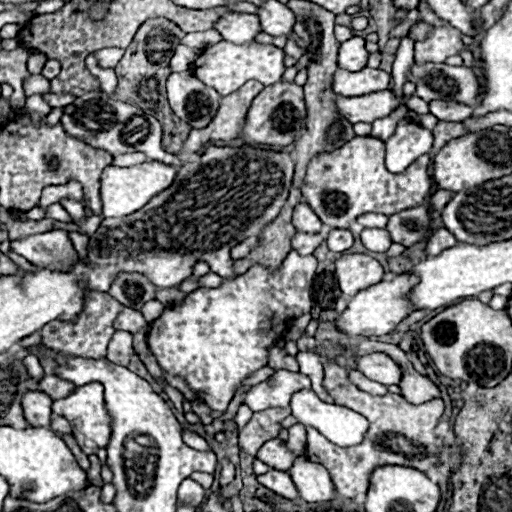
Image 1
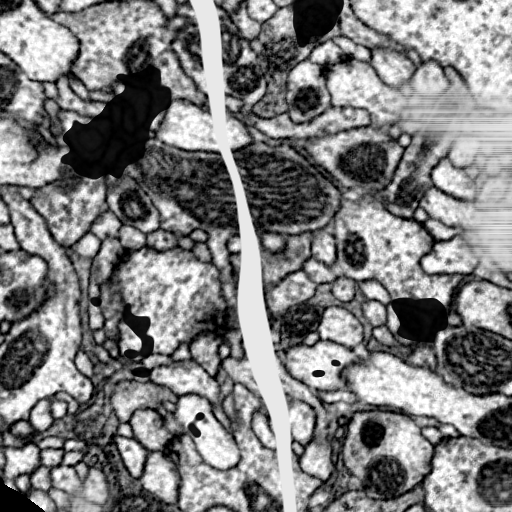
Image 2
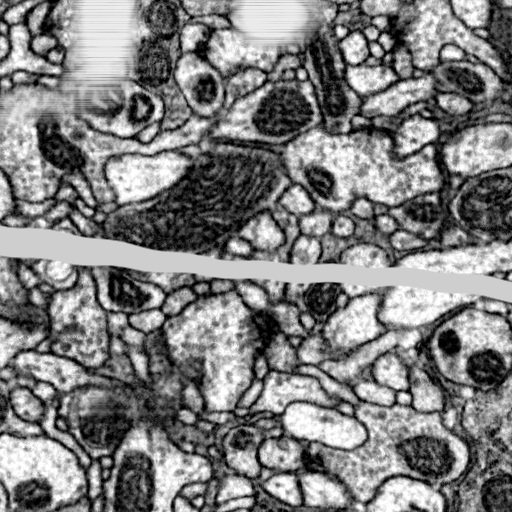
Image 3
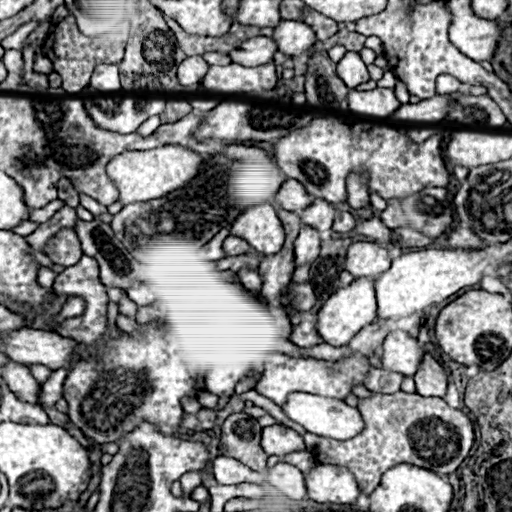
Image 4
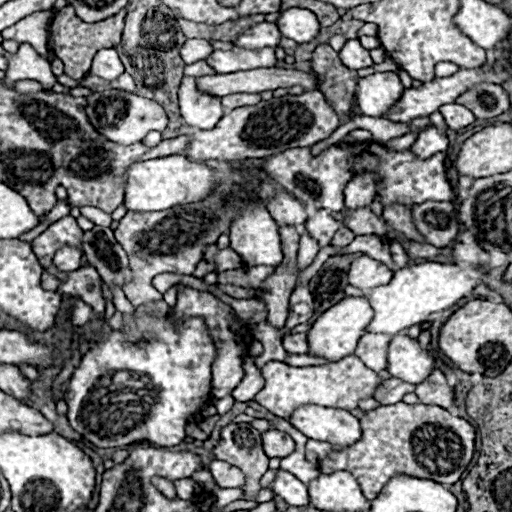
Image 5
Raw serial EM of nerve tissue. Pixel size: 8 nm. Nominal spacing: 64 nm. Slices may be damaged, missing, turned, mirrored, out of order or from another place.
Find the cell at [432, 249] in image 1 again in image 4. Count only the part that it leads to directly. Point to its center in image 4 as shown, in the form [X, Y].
[460, 238]

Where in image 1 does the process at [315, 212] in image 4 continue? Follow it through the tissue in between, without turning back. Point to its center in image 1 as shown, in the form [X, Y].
[305, 244]

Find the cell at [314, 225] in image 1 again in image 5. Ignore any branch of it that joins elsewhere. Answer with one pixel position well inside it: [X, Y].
[286, 210]

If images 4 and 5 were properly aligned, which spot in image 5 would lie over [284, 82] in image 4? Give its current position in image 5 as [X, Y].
[285, 65]

